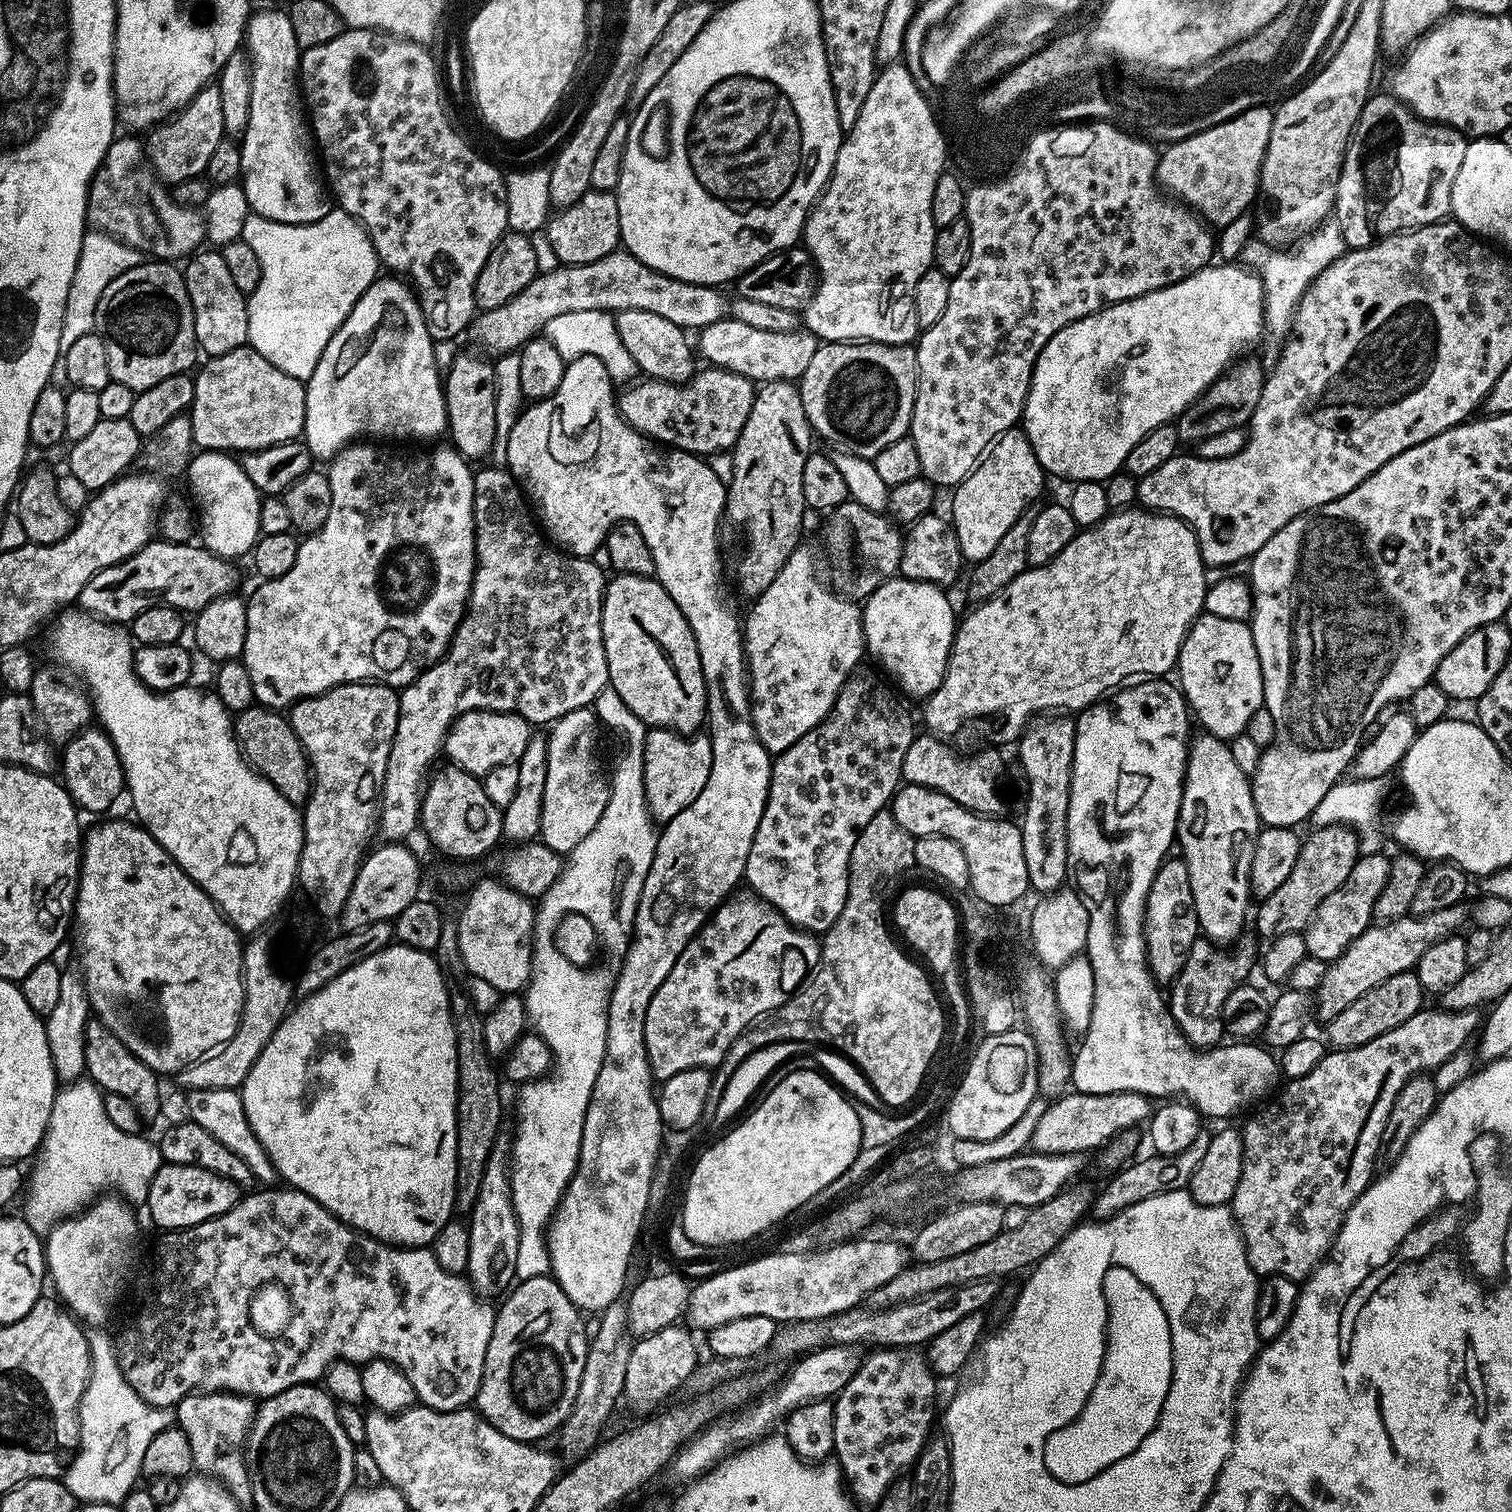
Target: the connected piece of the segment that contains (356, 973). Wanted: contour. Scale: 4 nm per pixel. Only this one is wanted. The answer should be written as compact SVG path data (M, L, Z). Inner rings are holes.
M393 942L389 944L388 947L383 948L378 954L370 954L370 958L366 958L362 962L355 964L352 968L345 970L341 976L334 978L334 982L322 986L317 992L313 992L311 996L303 997L303 999L289 1011L288 1015L285 1016L284 1021L278 1026L278 1030L274 1030L274 1034L270 1038L270 1042L266 1042L262 1054L258 1054L258 1058L250 1070L250 1074L246 1074L243 1085L239 1089L239 1093L242 1098L242 1106L246 1110L246 1118L254 1130L258 1142L262 1142L264 1152L272 1160L272 1165L276 1167L279 1179L283 1181L285 1185L295 1188L297 1192L304 1192L310 1198L317 1200L326 1210L330 1210L334 1213L343 1224L349 1224L355 1231L362 1232L365 1236L373 1236L374 1239L380 1240L383 1244L394 1244L402 1248L423 1248L431 1245L433 1238L438 1234L438 1230L442 1230L442 1226L446 1226L446 1222L453 1219L454 1212L452 1212L452 1207L455 1209L458 1204L456 1199L456 1095L458 1094L458 1050L456 1049L456 1039L454 1038L452 1011L450 1010L450 1002L448 1001L448 987L444 984L444 975L440 972L440 964L436 961L436 957L433 953L414 950L405 944Z

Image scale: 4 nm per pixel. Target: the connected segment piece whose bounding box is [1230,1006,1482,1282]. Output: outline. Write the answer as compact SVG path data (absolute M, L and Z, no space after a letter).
M1436 1006L1430 1008L1414 1014L1414 1018L1406 1018L1406 1022L1402 1022L1402 1026L1394 1026L1394 1030L1386 1030L1386 1034L1378 1034L1378 1038L1374 1038L1374 1042L1366 1042L1366 1046L1325 1051L1322 1062L1318 1062L1318 1066L1314 1066L1314 1070L1310 1070L1310 1074L1302 1074L1302 1078L1297 1080L1288 1080L1285 1083L1285 1088L1281 1087L1275 1093L1277 1096L1265 1108L1257 1107L1255 1109L1257 1112L1245 1122L1244 1128L1239 1129L1242 1138L1242 1176L1238 1178L1238 1190L1234 1190L1230 1207L1232 1217L1236 1219L1236 1224L1240 1227L1246 1258L1257 1277L1281 1276L1303 1282L1311 1276L1313 1270L1322 1263L1332 1248L1338 1230L1344 1224L1344 1215L1348 1213L1350 1206L1354 1206L1356 1199L1368 1189L1368 1185L1374 1179L1378 1138L1382 1138L1382 1126L1386 1126L1386 1114L1390 1114L1390 1106L1394 1106L1394 1098L1398 1098L1398 1090L1402 1090L1402 1086L1411 1076L1418 1076L1429 1070L1434 1070L1438 1066L1442 1066L1442 1062L1446 1062L1454 1053L1461 1051L1467 1045L1464 1043L1467 1042L1471 1034L1473 1037L1482 1022L1481 1013L1476 1010L1446 1012Z

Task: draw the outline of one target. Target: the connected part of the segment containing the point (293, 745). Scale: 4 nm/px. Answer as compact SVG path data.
M253 706L235 717L234 727L236 741L240 743L240 751L248 763L266 777L291 804L307 804L312 790L312 774L308 756L292 728L291 719L271 708Z

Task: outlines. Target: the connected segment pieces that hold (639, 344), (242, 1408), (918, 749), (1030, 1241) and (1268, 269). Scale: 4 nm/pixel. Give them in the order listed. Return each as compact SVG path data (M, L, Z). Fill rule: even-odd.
M622 310L615 313L614 319L622 346L630 350L630 358L634 358L637 369L645 377L671 384L682 384L692 379L694 348L691 343L688 345L689 333L685 329L674 326L674 322L659 314L650 314L650 310Z
M197 1390L182 1398L174 1406L175 1423L190 1438L197 1473L218 1478L228 1492L241 1502L252 1499L252 1483L248 1477L248 1464L244 1461L248 1431L256 1417L257 1401L235 1392L205 1392Z
M920 734L917 735L916 739L910 742L910 750L906 750L906 758L902 762L902 777L909 784L917 784L918 786L922 786L923 788L929 788L930 790L934 790L935 792L941 792L942 794L946 794L946 798L954 798L954 802L958 802L962 806L966 806L971 810L971 812L979 812L981 816L994 816L999 817L1001 815L1000 812L1004 808L1004 800L1000 797L1000 775L1004 772L1004 760L1000 757L1001 749L996 746L991 746L992 748L984 748L981 752L976 752L973 756L959 756L958 753L955 752L954 749L951 748L951 743L945 742L941 737L935 734Z
M1073 1183L1054 1198L1042 1202L1037 1208L1027 1209L1021 1215L1024 1217L1017 1228L1005 1227L1004 1231L990 1238L990 1242L974 1246L974 1250L954 1254L954 1258L942 1258L942 1262L916 1262L904 1267L890 1282L886 1282L886 1286L878 1286L878 1290L868 1295L867 1307L872 1310L890 1308L896 1304L920 1300L924 1296L934 1294L935 1291L946 1290L947 1287L962 1287L964 1284L978 1283L980 1280L1000 1282L1004 1280L1003 1276L1012 1276L1023 1268L1031 1269L1042 1258L1046 1258L1046 1254L1053 1252L1089 1215L1094 1192L1080 1183Z
M1325 222L1321 224L1319 228L1313 228L1307 236L1297 239L1287 250L1281 250L1279 247L1267 242L1256 243L1257 242L1250 242L1245 246L1243 259L1245 261L1249 260L1247 263L1251 265L1253 269L1258 270L1260 281L1264 287L1264 335L1262 337L1264 356L1262 355L1262 363L1265 369L1271 370L1282 354L1284 343L1286 343L1292 334L1292 319L1294 318L1296 307L1302 298L1302 294L1306 294L1309 284L1313 284L1313 282L1316 281L1318 274L1323 268L1330 266L1330 262L1334 262L1340 256L1344 255L1346 245L1342 238L1342 230L1335 222Z

